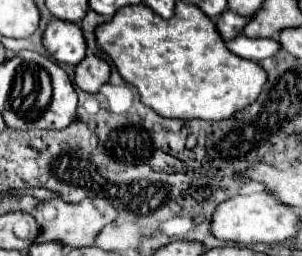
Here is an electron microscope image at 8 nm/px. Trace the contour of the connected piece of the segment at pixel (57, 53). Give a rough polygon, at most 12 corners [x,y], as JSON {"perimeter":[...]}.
{"perimeter":[[51,19],[43,45],[57,63],[77,65],[87,43],[77,23]]}

